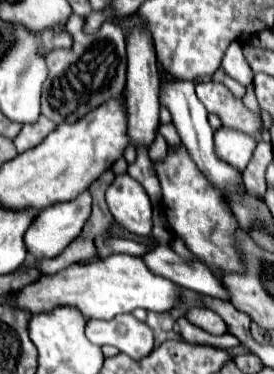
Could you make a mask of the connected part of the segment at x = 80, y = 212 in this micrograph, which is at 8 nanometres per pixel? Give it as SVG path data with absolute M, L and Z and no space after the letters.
M89 190L81 192L75 200L53 204L53 206L45 208L33 220L33 224L29 226L29 230L25 234L25 244L27 244L29 258L43 260L43 258L55 258L55 256L59 256L71 244L71 240L75 240L79 236L79 232L83 230L83 226L85 226L85 222L87 222L89 216L91 216L91 192Z

